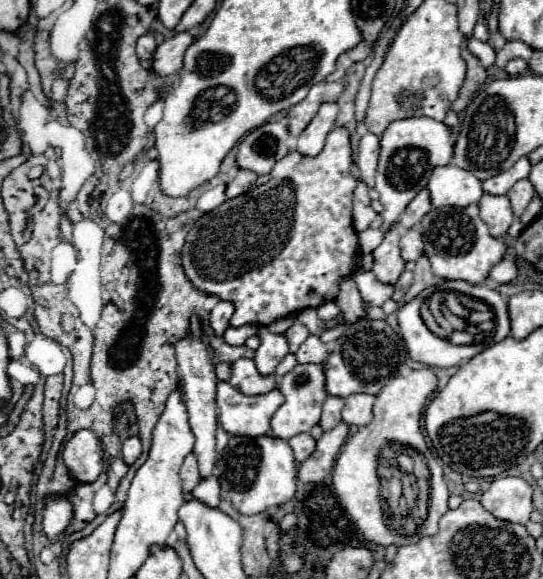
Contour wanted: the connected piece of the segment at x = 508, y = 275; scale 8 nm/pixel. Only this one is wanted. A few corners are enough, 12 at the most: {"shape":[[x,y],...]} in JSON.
{"shape":[[499,261],[487,275],[497,283],[517,277],[513,261]]}

